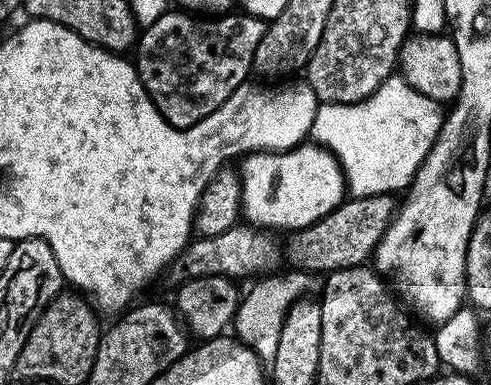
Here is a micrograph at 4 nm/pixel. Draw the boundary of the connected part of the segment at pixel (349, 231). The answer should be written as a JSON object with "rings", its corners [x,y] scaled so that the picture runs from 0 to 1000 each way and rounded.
{"rings":[[[802,504],[794,506],[725,506],[701,514],[686,543],[678,543],[662,564],[654,564],[637,584],[615,590],[611,600],[591,603],[587,631],[580,631],[580,673],[603,704],[644,709],[672,709],[711,699],[713,694],[741,691],[762,665],[764,639],[776,626],[776,616],[788,603],[796,571],[804,566],[809,517]]]}

